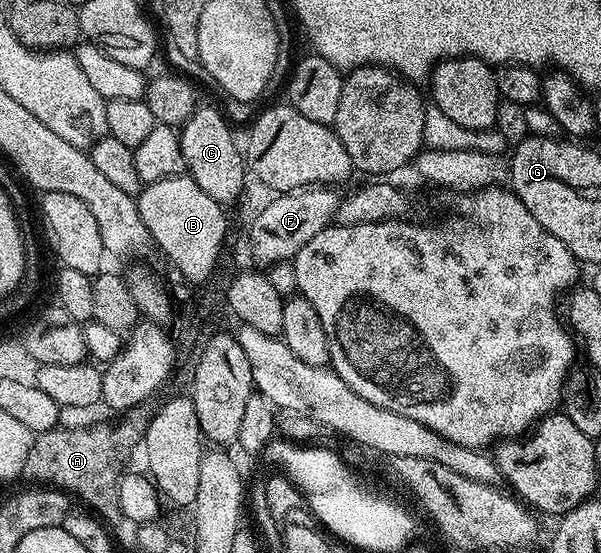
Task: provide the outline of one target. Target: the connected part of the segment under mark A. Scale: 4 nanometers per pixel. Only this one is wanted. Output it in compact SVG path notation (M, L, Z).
M136 405L128 410L127 417L129 421L121 421L113 426L89 425L86 429L58 427L36 434L31 451L27 455L24 480L35 481L31 483L41 487L64 490L77 501L86 501L90 505L88 508L106 522L118 520L121 517L121 508L117 498L117 484L126 468L125 452L136 441L138 444L144 438L149 421L153 417L153 405Z

